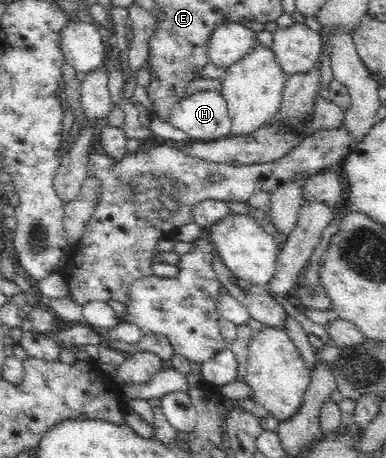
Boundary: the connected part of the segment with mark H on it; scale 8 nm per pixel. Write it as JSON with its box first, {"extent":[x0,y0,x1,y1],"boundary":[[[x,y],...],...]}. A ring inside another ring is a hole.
{"extent":[165,90,232,142],"boundary":[[[209,90],[196,92],[188,98],[183,98],[181,101],[173,103],[169,107],[169,115],[167,115],[165,122],[169,123],[170,127],[175,127],[176,130],[182,131],[185,139],[203,142],[228,138],[232,126],[227,104],[222,94]]]}

